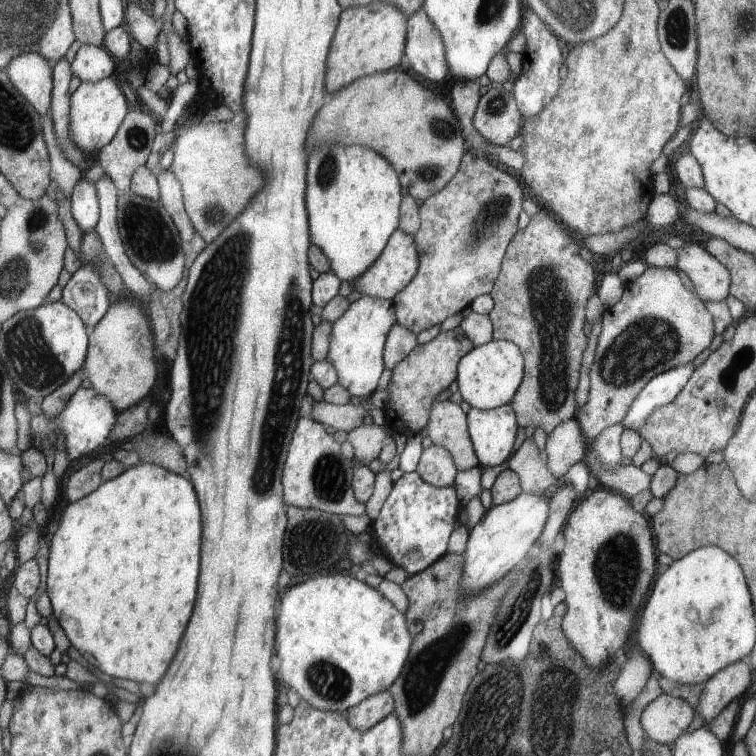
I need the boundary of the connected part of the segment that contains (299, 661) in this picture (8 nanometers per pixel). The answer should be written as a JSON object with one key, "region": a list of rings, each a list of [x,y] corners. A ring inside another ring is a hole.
{"region":[[[320,576],[290,588],[276,620],[276,654],[282,658],[278,678],[292,686],[306,702],[321,711],[344,713],[365,698],[390,691],[410,656],[412,634],[401,613],[378,589],[350,576]]]}

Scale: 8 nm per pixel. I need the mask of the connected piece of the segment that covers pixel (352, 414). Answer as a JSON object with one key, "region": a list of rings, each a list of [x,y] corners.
{"region":[[[316,401],[312,409],[312,416],[316,421],[347,432],[362,424],[362,419],[367,414],[368,412],[361,405],[354,406],[349,402],[337,405],[326,401]]]}

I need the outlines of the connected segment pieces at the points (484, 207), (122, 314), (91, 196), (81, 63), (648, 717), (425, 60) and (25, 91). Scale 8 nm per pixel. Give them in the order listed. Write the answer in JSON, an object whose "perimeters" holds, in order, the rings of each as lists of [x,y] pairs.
{"perimeters":[[[[468,151],[463,157],[459,172],[439,192],[420,202],[419,215],[421,227],[414,235],[419,249],[419,270],[406,289],[393,298],[398,323],[408,327],[417,335],[440,324],[448,318],[471,306],[471,302],[480,295],[488,295],[502,272],[506,246],[515,238],[518,230],[518,214],[522,212],[524,188],[506,169],[500,170],[486,157],[475,157]]],[[[126,293],[121,299],[112,302],[100,322],[95,324],[90,336],[84,374],[89,378],[91,387],[98,394],[111,399],[118,412],[138,405],[154,386],[156,366],[152,337],[149,318],[144,316],[140,302]]],[[[81,176],[72,190],[71,211],[84,232],[95,228],[99,221],[99,198],[94,182],[88,182]]],[[[81,45],[71,63],[71,69],[81,81],[95,83],[115,75],[116,64],[104,47]]],[[[662,693],[650,702],[640,716],[649,739],[672,746],[694,718],[694,708],[685,700]]],[[[424,8],[409,16],[406,56],[424,78],[440,82],[449,74],[443,38]]],[[[24,53],[5,68],[15,87],[24,95],[40,116],[47,114],[52,94],[52,68],[44,55]]]]}

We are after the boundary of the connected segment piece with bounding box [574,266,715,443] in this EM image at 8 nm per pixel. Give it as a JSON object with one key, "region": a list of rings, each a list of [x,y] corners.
{"region":[[[649,266],[636,280],[624,285],[620,300],[607,308],[602,315],[603,328],[598,337],[595,359],[589,372],[589,399],[585,405],[578,407],[574,416],[580,423],[588,443],[598,437],[604,429],[621,422],[640,390],[649,381],[668,369],[693,361],[704,349],[709,348],[715,335],[715,326],[712,326],[713,314],[706,310],[707,306],[702,304],[702,300],[698,300],[684,286],[677,268]]]}

